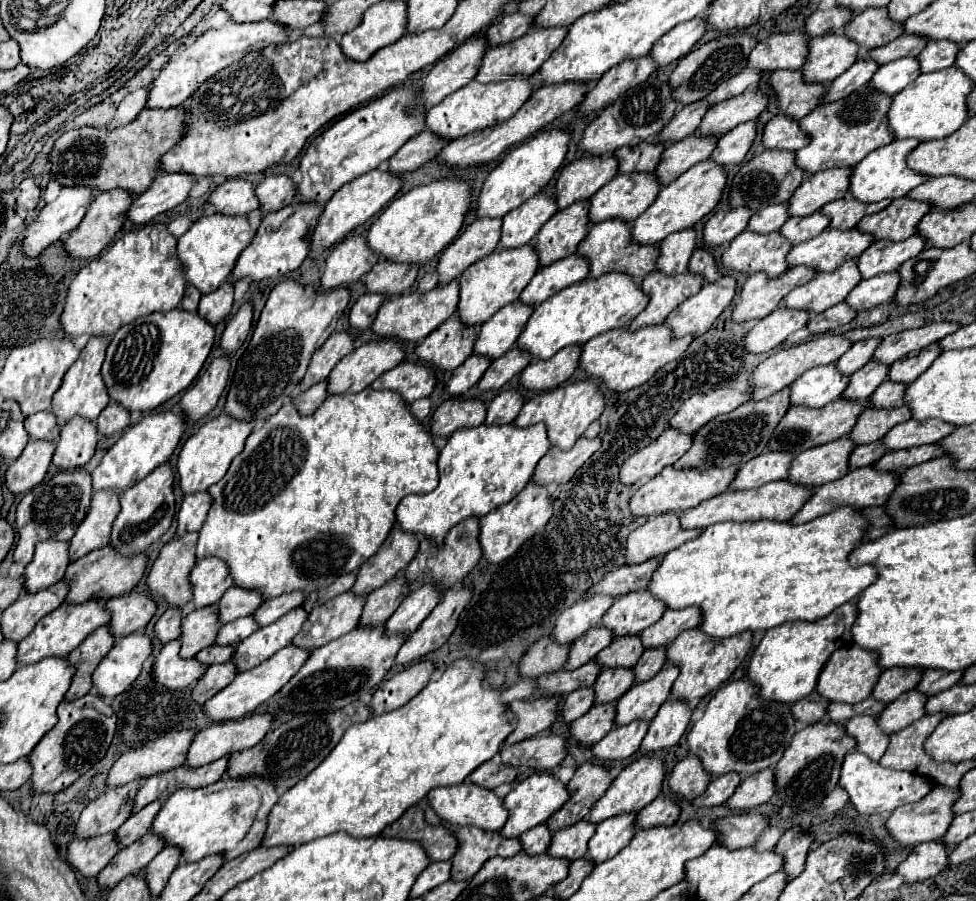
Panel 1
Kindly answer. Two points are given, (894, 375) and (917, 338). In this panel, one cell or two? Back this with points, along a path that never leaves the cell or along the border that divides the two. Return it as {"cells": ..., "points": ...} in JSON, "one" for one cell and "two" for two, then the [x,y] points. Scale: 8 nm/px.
{"cells":"two","points":[[890,366],[895,361],[904,359],[912,352],[920,351],[931,345],[931,343],[936,343]]}

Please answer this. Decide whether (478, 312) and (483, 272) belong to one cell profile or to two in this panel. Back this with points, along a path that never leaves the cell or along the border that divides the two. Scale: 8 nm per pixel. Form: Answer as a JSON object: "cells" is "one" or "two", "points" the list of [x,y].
{"cells":"one","points":[[478,292]]}

